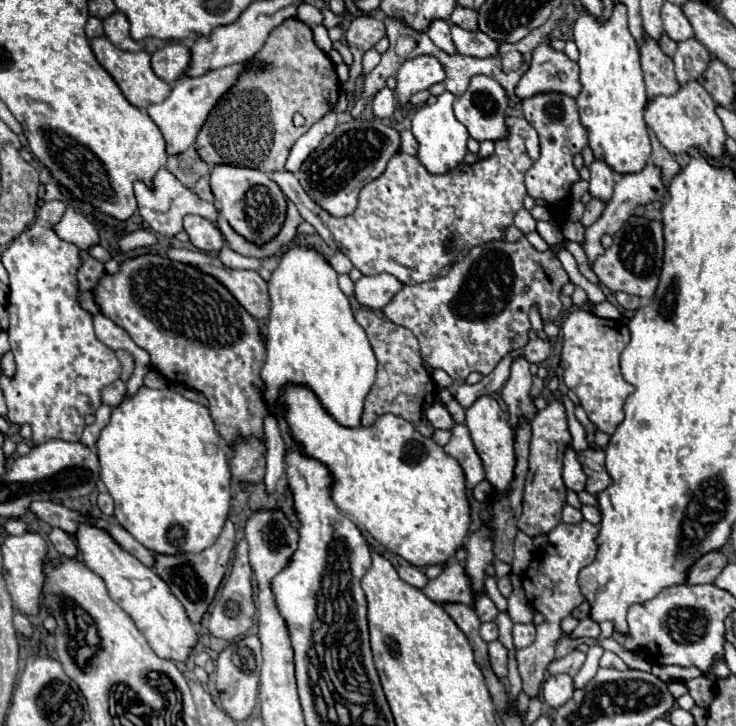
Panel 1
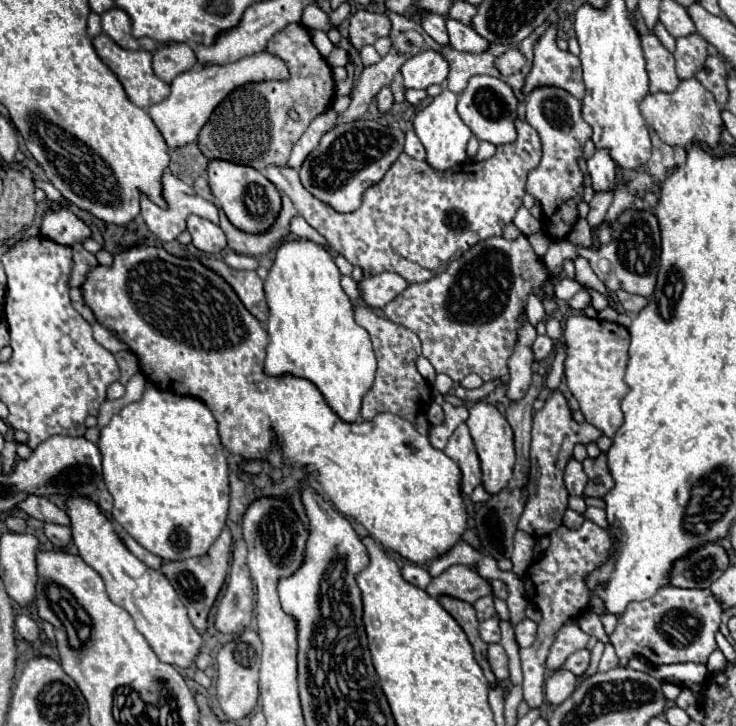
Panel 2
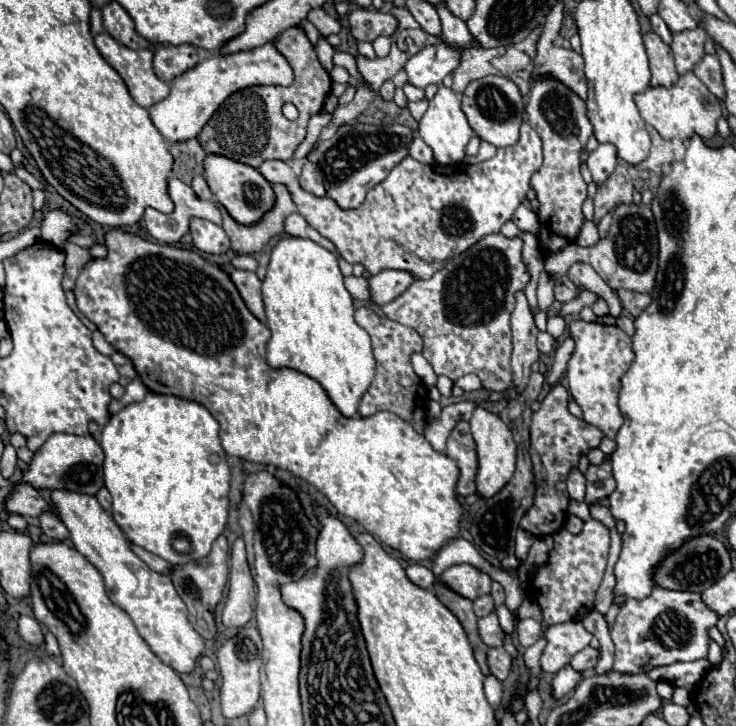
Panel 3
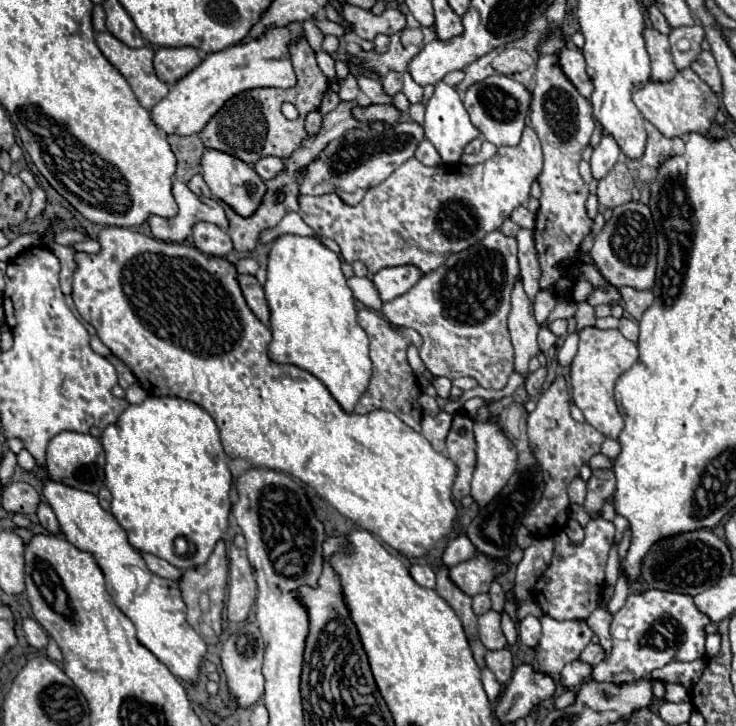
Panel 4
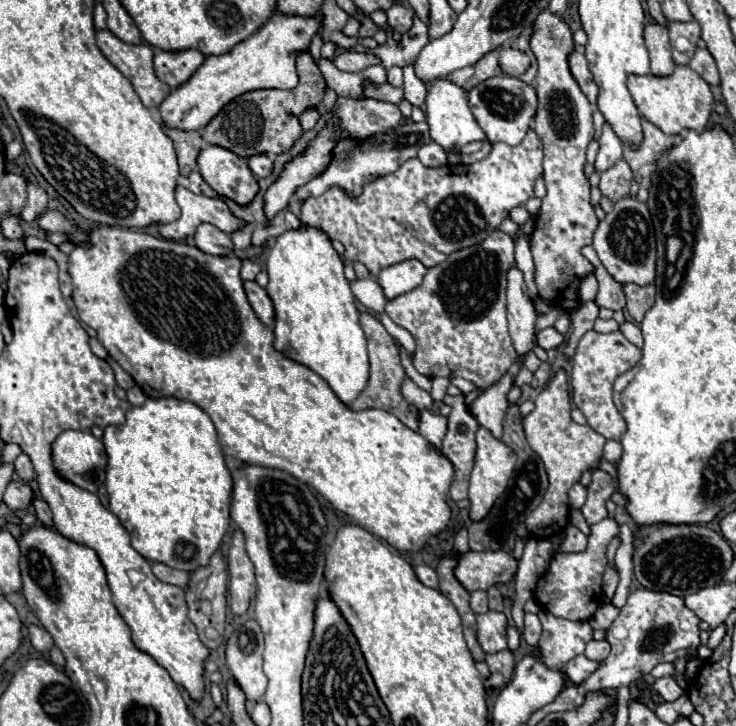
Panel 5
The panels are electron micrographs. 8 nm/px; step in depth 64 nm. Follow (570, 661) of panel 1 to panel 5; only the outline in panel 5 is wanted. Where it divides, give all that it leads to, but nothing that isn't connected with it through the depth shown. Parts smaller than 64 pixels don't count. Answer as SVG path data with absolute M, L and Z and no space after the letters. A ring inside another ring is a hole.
M590 640L586 644L586 656L592 660L604 660L604 656L608 656L608 648L610 644L606 640Z

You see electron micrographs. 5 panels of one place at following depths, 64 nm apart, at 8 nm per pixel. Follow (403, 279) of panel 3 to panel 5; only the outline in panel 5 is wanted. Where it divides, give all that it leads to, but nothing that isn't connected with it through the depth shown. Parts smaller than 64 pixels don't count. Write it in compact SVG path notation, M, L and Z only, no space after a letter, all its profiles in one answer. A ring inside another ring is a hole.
M404 260L404 262L398 262L394 266L384 268L376 276L376 280L384 288L386 298L392 300L392 298L416 288L424 280L426 272L428 272L428 268L420 260Z

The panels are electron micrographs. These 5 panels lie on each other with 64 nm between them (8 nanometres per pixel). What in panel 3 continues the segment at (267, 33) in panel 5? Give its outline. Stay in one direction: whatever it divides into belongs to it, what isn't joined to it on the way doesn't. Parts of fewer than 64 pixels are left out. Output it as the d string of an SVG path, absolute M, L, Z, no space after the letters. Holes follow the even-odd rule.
M274 40L266 42L264 46L250 48L250 50L240 50L232 54L222 54L214 52L208 56L204 62L194 66L192 70L184 72L170 84L170 94L168 98L160 100L158 104L150 106L150 118L154 126L160 130L160 134L168 142L178 142L178 140L188 140L200 134L204 124L212 118L212 114L218 110L218 106L232 94L238 92L240 88L250 88L250 86L264 86L264 84L276 84L276 86L288 86L292 84L292 68L280 52L276 52Z

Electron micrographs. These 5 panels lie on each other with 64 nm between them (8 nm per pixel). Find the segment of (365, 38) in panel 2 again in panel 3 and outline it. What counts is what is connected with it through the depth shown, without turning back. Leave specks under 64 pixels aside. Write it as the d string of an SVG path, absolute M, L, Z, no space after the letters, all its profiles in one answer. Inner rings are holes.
M356 8L348 14L352 36L360 42L374 42L376 36L392 36L398 28L394 14L384 14L372 8Z

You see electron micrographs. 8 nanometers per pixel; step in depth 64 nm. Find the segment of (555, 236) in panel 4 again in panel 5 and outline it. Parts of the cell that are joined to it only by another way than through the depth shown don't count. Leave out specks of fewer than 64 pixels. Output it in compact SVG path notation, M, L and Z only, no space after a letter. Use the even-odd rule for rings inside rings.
M548 10L536 16L530 48L538 60L538 112L534 116L534 128L544 146L544 180L548 190L542 198L534 232L530 234L530 252L536 266L534 282L538 296L544 302L562 310L576 310L580 306L578 286L584 276L594 274L594 266L580 252L584 246L592 244L598 226L598 218L590 204L590 182L584 174L586 148L594 138L594 106L588 102L584 92L580 92L580 86L568 68L574 40L570 26L560 16Z

